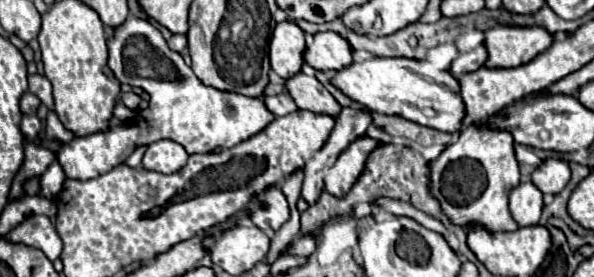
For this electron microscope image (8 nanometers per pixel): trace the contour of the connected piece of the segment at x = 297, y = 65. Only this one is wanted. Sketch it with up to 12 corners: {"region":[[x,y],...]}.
{"region":[[280,21],[270,65],[290,79],[304,65],[304,31]]}

